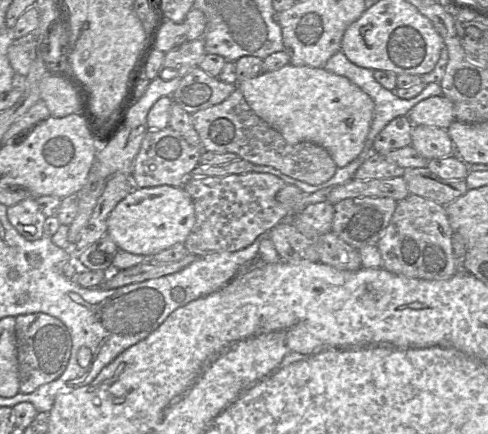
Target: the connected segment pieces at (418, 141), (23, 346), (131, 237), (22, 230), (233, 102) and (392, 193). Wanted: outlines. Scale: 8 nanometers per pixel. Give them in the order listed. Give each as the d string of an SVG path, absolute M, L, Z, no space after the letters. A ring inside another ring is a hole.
M414 125L411 139L411 146L427 161L443 158L452 153L452 140L447 129Z
M46 313L18 315L15 322L19 391L30 394L62 375L70 359L72 339L65 324Z
M183 186L135 188L109 214L107 234L120 250L146 257L183 244L195 225L195 208Z
M29 197L8 207L7 218L19 234L29 241L44 236L46 217L40 211L35 197Z
M238 88L222 103L191 114L191 121L205 151L235 153L254 165L271 166L310 185L328 181L338 168L328 151L313 142L287 143L279 132L254 113Z
M403 177L388 179L369 179L350 181L334 186L328 194L327 201L331 204L358 197L392 198L401 201L409 196L409 190Z

